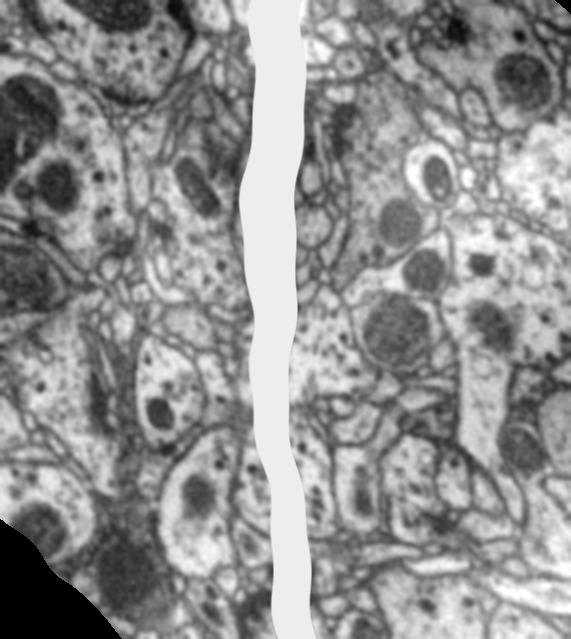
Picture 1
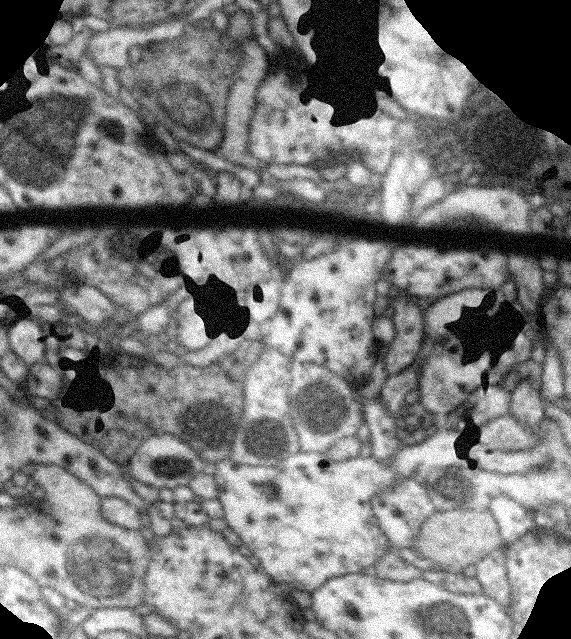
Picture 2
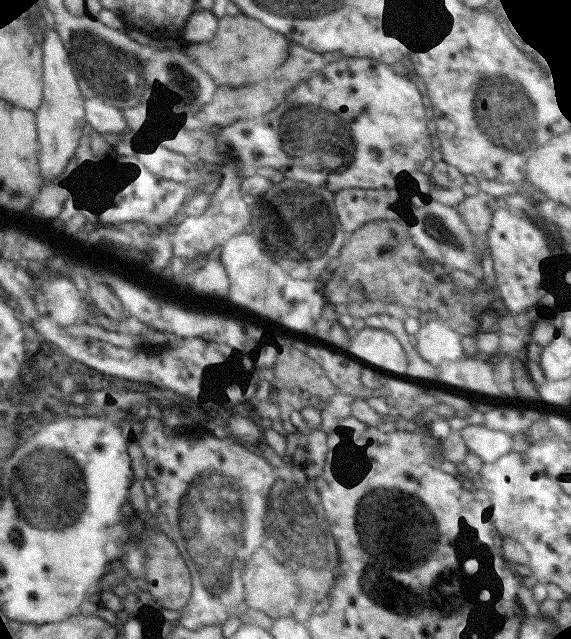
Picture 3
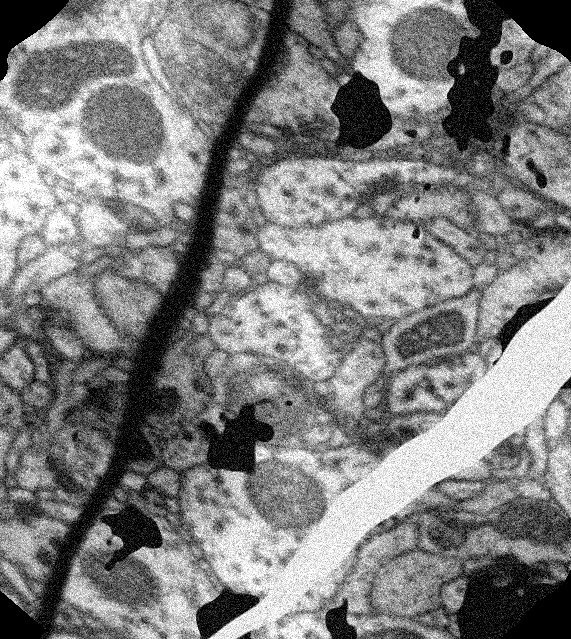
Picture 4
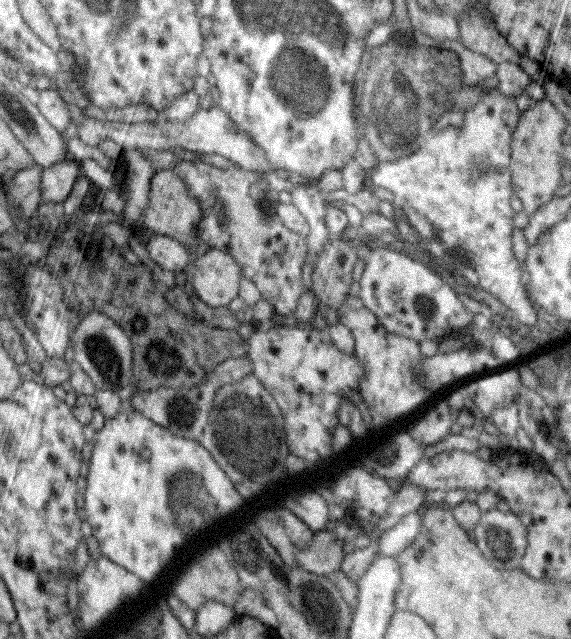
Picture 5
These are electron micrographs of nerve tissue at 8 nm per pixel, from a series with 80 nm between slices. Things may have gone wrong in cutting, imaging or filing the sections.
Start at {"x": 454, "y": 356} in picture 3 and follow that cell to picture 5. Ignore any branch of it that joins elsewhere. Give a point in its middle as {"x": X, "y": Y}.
{"x": 169, "y": 254}

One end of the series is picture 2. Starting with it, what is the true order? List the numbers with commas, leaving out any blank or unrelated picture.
2, 1, 5, 4, 3

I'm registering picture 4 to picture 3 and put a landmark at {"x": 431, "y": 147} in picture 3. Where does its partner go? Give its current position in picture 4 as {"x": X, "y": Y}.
{"x": 181, "y": 530}

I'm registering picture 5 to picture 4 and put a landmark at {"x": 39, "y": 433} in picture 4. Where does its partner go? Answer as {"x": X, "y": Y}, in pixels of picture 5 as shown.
{"x": 23, "y": 248}

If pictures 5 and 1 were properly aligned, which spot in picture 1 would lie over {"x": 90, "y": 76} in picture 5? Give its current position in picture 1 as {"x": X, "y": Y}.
{"x": 173, "y": 15}

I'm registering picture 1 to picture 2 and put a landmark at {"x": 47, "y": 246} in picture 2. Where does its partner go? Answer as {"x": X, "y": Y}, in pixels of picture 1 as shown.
{"x": 170, "y": 96}

